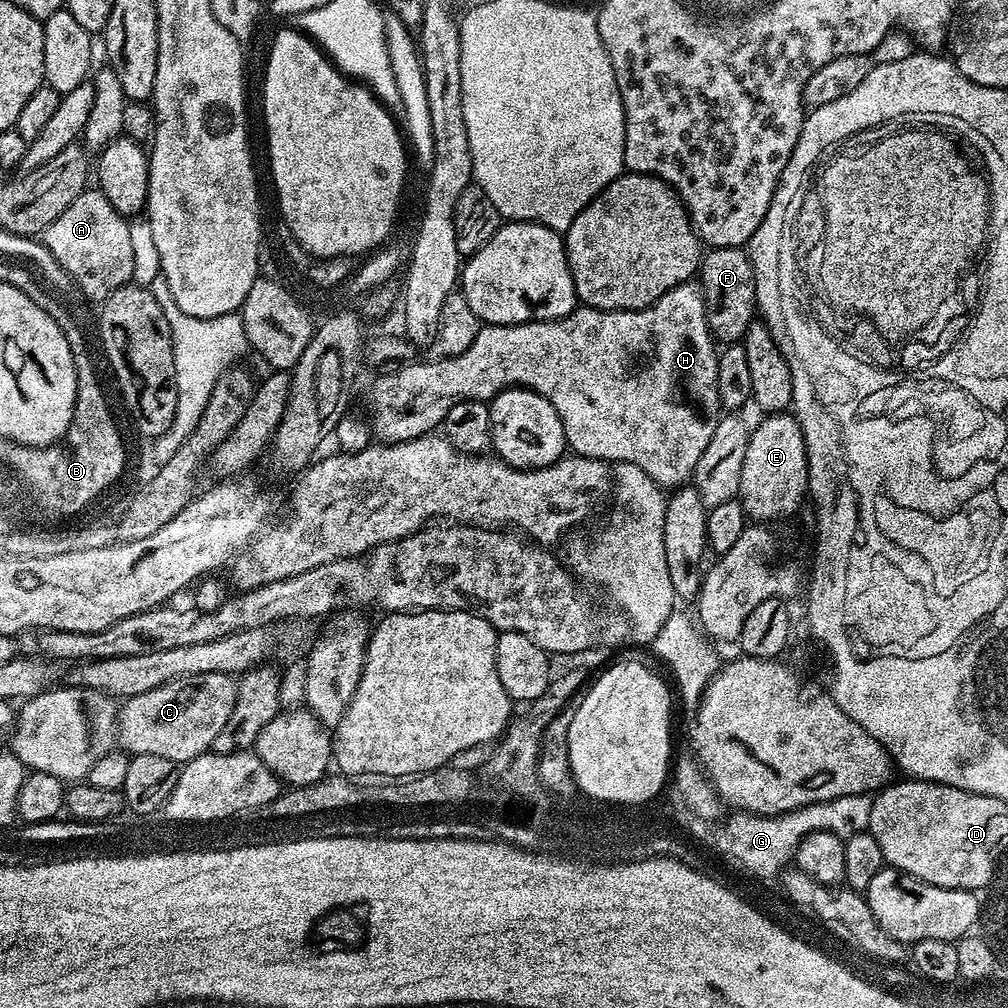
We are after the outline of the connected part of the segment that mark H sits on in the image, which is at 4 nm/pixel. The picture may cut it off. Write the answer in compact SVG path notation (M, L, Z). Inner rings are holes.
M695 283L679 284L674 290L670 290L662 298L658 298L648 308L638 308L631 312L605 312L602 308L577 307L569 316L563 316L560 320L531 320L529 324L489 324L481 327L478 338L462 354L447 358L435 358L425 364L408 362L398 370L396 374L376 376L373 379L372 389L368 392L368 412L372 415L370 429L377 441L385 444L397 444L402 440L413 440L418 436L427 436L433 430L439 429L444 423L450 406L467 400L483 400L491 402L499 392L505 392L508 388L528 388L537 392L542 398L554 406L558 418L562 418L564 438L567 447L575 455L585 456L591 460L605 462L619 462L633 464L638 470L646 470L655 484L665 490L675 490L687 485L693 479L698 458L702 458L702 450L706 450L715 427L722 417L720 399L718 398L718 355L717 345L712 339L712 331L708 329L706 322L706 310L704 309L704 296Z

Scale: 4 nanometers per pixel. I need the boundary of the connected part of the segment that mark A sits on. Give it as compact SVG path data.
M85 190L42 233L43 245L69 275L73 285L95 302L103 302L111 292L125 287L136 268L132 232L124 220L127 219L106 202L100 191Z

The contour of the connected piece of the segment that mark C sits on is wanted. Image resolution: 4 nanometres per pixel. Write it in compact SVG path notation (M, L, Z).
M227 672L205 676L183 676L166 682L146 694L129 696L116 713L118 744L132 756L156 754L172 760L177 766L198 758L211 749L214 738L226 726L230 710L234 710L237 681Z

